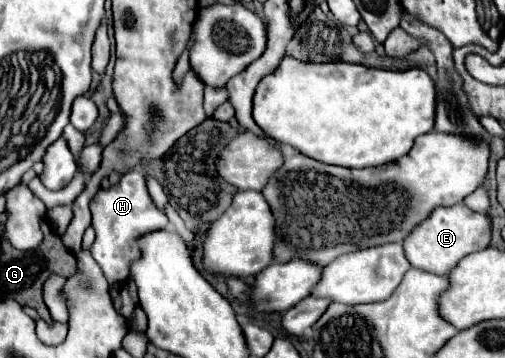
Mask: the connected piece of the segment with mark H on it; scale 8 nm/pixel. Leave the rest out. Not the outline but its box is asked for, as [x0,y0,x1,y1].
[91,166,169,284]

